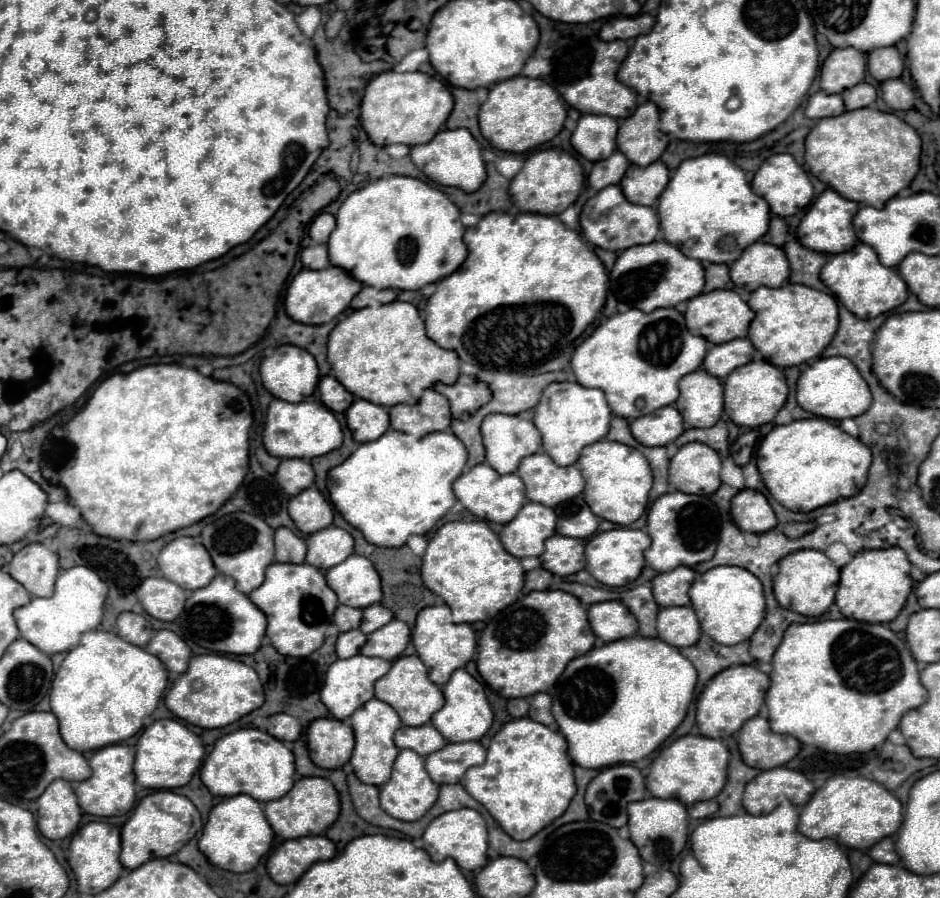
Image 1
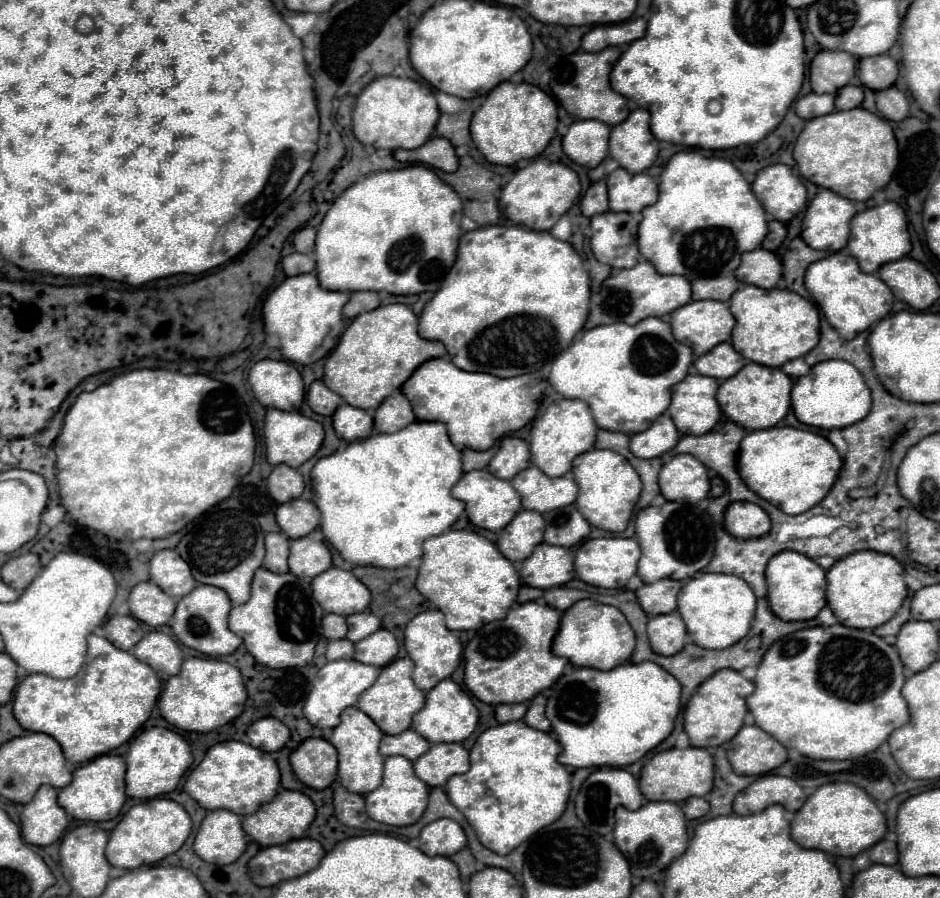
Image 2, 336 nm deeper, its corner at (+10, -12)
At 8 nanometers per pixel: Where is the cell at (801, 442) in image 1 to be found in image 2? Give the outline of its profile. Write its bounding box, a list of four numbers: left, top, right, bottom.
[738,426,842,514]

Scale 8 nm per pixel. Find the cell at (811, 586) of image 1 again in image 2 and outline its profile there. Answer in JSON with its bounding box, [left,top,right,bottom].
[766,550,826,620]

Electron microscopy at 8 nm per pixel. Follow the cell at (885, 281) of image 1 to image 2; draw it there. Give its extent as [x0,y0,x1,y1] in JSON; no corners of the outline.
[804,252,894,340]

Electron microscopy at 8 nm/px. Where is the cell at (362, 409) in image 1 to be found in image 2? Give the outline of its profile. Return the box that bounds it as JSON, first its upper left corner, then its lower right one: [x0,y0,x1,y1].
[332,404,374,442]

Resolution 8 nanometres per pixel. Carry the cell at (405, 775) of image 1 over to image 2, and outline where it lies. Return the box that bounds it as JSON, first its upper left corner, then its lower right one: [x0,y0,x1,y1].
[364,756,428,826]

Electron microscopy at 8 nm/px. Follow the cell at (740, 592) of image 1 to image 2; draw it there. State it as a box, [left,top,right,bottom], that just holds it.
[678,572,754,650]

